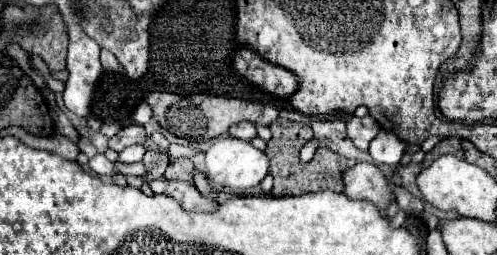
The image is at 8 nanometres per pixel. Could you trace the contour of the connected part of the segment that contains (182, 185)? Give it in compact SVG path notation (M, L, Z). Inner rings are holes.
M153 180L153 182L149 182L149 186L155 194L167 194L167 196L175 198L185 210L213 210L217 206L215 200L201 196L199 190L191 182Z

